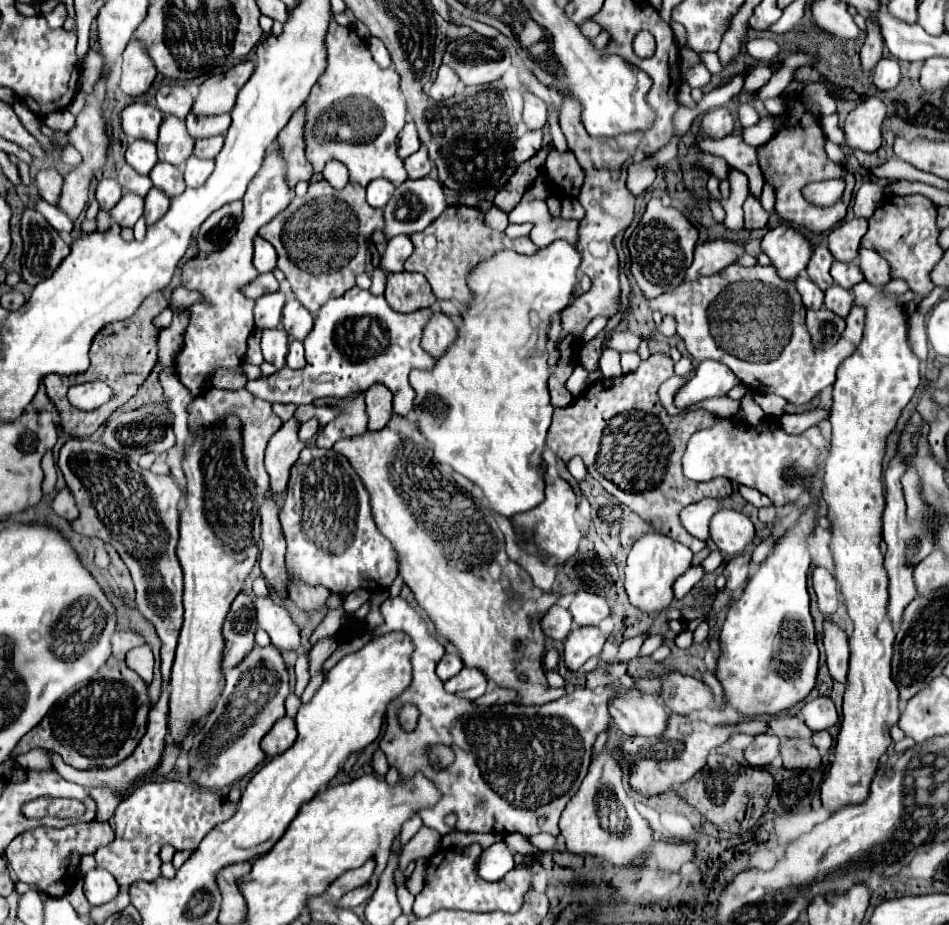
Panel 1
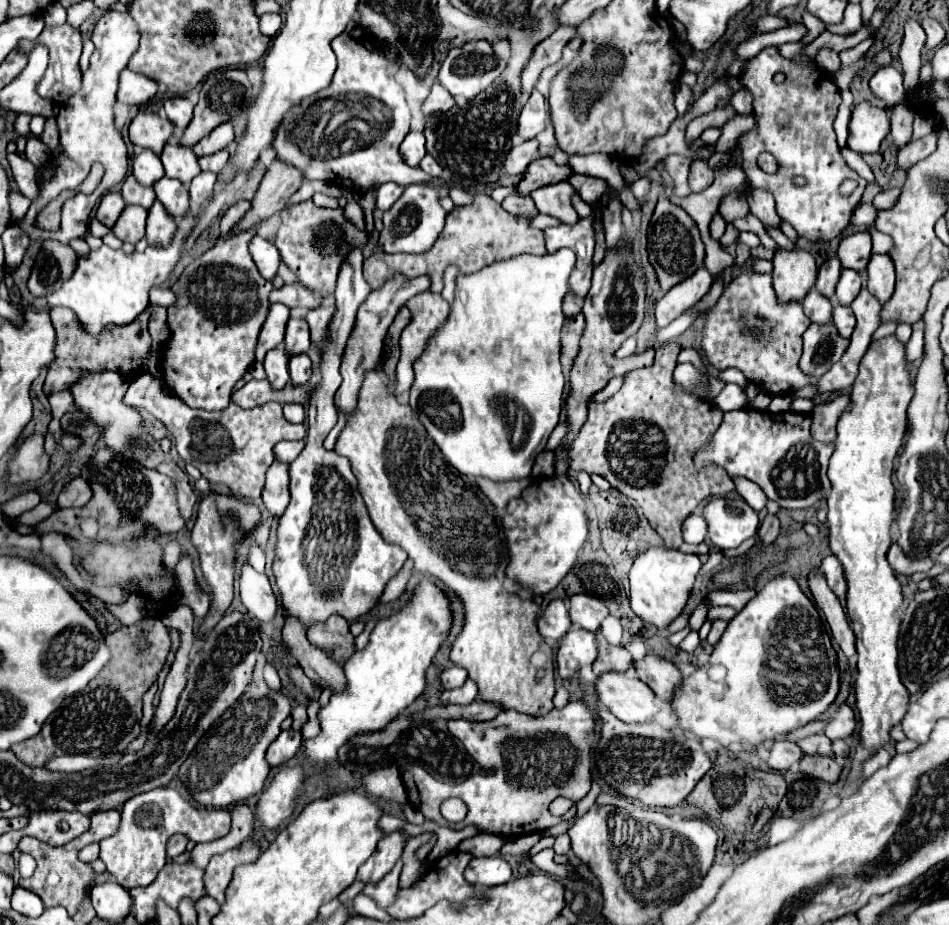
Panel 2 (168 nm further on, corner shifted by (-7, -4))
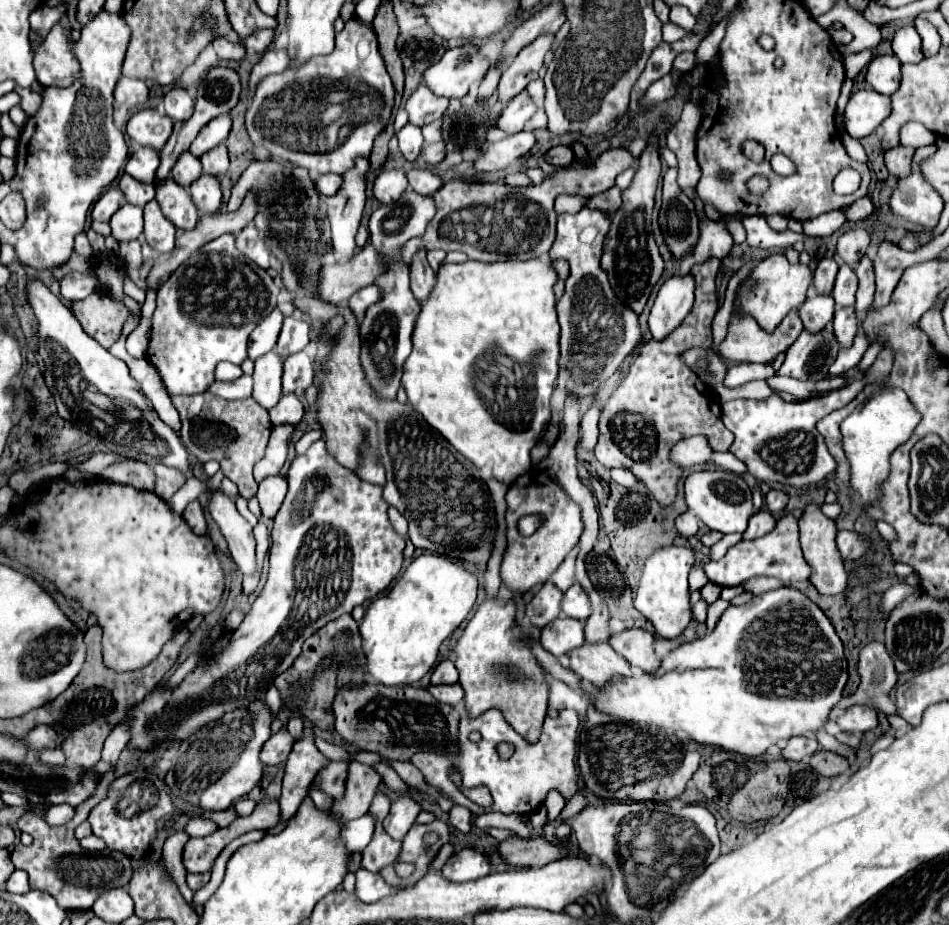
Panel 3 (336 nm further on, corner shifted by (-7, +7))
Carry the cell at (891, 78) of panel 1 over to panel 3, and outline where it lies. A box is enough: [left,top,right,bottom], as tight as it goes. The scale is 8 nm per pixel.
[866,55,900,95]

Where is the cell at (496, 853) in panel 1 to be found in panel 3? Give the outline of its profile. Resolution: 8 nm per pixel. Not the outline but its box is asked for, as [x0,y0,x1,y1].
[440,849,490,883]

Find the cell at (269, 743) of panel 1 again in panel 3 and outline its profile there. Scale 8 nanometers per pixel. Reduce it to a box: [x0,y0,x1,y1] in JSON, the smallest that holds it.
[260,729,294,765]

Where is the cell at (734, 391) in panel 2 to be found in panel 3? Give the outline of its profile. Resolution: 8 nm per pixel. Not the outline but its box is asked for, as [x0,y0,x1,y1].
[724,363,776,387]

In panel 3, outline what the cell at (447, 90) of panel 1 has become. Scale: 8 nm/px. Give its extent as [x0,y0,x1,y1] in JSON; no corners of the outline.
[404,85,448,127]

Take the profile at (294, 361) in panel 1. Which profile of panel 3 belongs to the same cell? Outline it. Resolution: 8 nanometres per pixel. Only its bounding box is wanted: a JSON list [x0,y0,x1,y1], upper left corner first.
[282,353,314,395]

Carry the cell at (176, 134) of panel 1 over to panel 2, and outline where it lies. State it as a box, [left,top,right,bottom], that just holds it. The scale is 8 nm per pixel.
[160,142,200,184]

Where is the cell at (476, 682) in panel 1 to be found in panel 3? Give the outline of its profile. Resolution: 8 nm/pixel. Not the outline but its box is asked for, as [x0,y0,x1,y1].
[428,683,464,705]

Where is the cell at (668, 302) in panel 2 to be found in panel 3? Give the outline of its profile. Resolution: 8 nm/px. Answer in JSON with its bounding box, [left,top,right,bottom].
[648,277,694,341]

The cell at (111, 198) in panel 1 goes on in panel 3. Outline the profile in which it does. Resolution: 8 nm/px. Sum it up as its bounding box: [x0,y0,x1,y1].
[92,189,122,221]

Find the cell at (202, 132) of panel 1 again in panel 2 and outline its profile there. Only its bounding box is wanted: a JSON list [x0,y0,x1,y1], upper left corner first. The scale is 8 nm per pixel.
[192,122,234,156]

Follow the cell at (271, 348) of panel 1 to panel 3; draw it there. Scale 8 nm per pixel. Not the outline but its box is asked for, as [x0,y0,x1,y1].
[252,351,282,409]

